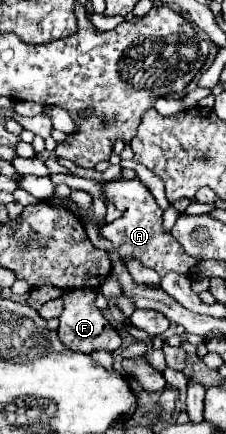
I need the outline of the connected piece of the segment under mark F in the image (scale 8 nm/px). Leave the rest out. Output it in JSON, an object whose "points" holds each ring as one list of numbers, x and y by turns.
{"points":[[71,289,63,295,63,313,59,317,59,339,67,349,93,353,93,351,115,351,121,345,121,337,115,327,101,315,95,307,95,291,93,289]]}

